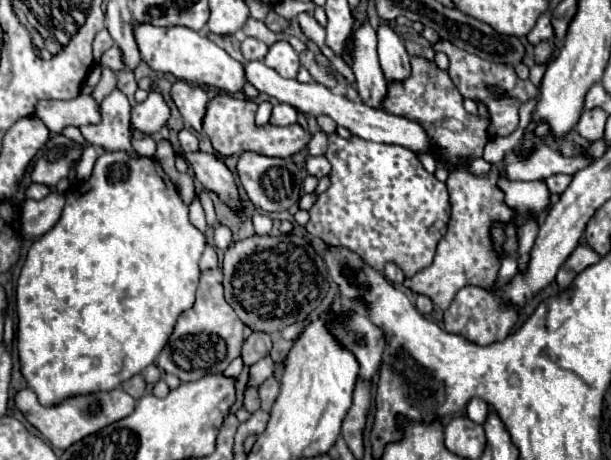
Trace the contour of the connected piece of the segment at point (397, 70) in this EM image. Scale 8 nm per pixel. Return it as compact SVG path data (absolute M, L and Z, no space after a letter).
M382 23L376 29L378 35L378 57L380 57L380 67L384 71L384 77L408 77L408 65L410 57L400 41L400 37L394 33L394 29L388 23Z

